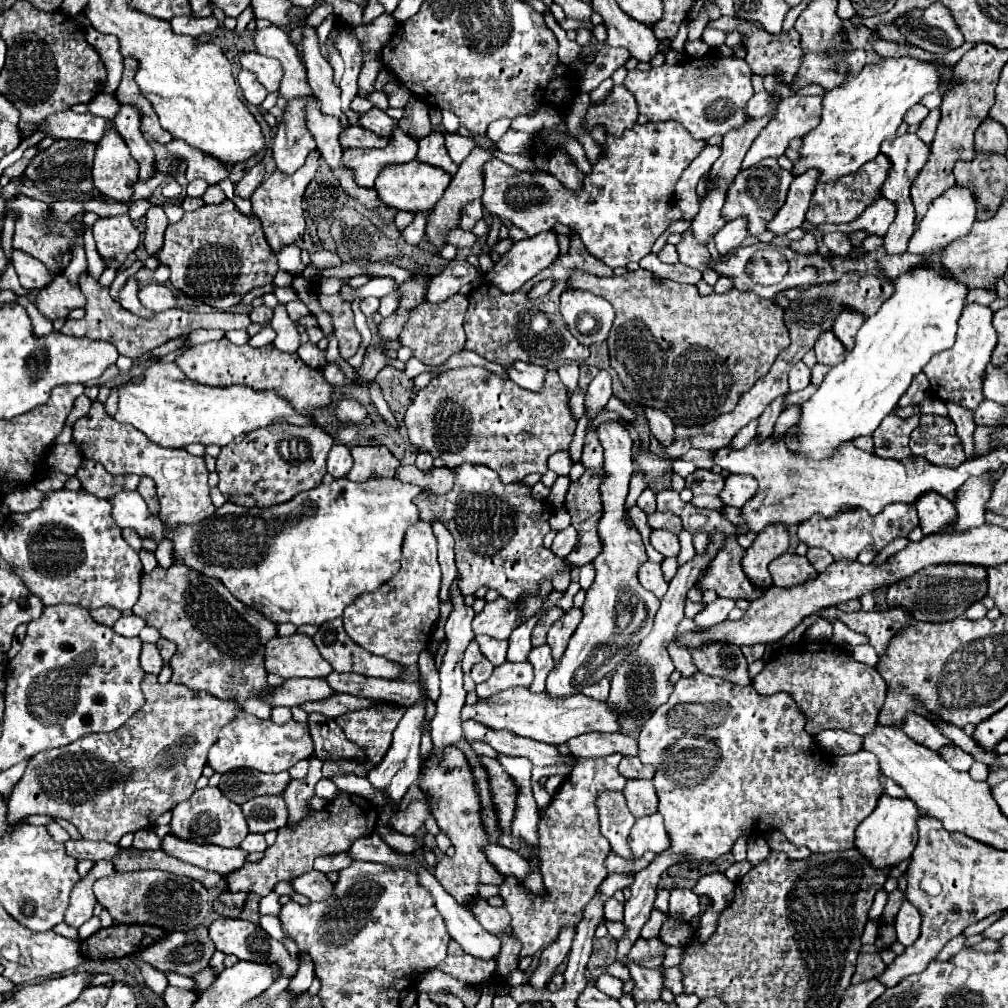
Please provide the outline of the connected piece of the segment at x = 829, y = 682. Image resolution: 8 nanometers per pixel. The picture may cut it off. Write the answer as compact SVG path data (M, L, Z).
M798 642L780 648L774 660L770 660L752 680L752 686L762 696L776 692L790 694L806 718L806 732L810 736L834 728L854 732L858 736L872 734L886 696L886 682L878 676L876 668L858 664L848 650L832 642Z

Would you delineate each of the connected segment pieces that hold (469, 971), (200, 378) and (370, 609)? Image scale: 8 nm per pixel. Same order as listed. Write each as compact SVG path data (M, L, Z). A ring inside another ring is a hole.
M454 940L448 946L446 960L442 960L442 964L438 964L438 970L442 970L466 984L484 984L486 980L496 982L496 984L500 982L494 960L492 962L474 960L474 956L463 952L461 946Z
M222 338L218 342L192 346L180 358L176 358L176 364L184 370L184 374L190 380L202 384L210 386L244 384L254 390L274 390L278 392L278 396L288 400L298 414L308 418L314 418L314 410L324 410L334 406L332 386L324 380L322 372L306 366L298 354L286 354L272 344L264 348L252 348L248 344L236 346L230 340Z
M420 520L404 534L398 574L374 592L364 592L344 610L342 618L346 634L364 650L400 664L400 680L418 682L418 656L426 648L426 640L430 640L430 628L434 626L434 620L440 616L438 584L440 564L436 560L436 536L432 532L432 524Z

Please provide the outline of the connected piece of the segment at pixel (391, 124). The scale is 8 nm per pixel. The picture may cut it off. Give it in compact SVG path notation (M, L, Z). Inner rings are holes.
M372 108L370 112L364 112L360 114L360 126L374 132L374 134L380 134L380 136L390 136L396 128L396 120L392 120L384 110L380 108Z

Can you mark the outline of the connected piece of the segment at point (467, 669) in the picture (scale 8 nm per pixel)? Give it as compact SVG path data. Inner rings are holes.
M476 640L470 642L470 646L464 652L464 660L462 660L462 670L464 674L468 674L476 684L482 684L490 678L494 664L490 664L490 660L486 660L476 644Z

